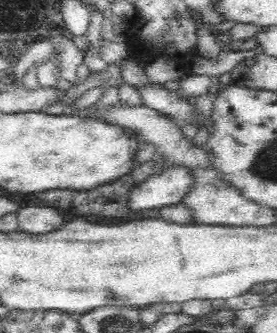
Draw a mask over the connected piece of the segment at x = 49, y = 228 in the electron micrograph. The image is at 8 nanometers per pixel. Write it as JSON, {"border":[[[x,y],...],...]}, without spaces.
{"border":[[[23,207],[17,210],[19,232],[44,234],[57,231],[65,224],[63,215],[51,207]]]}

